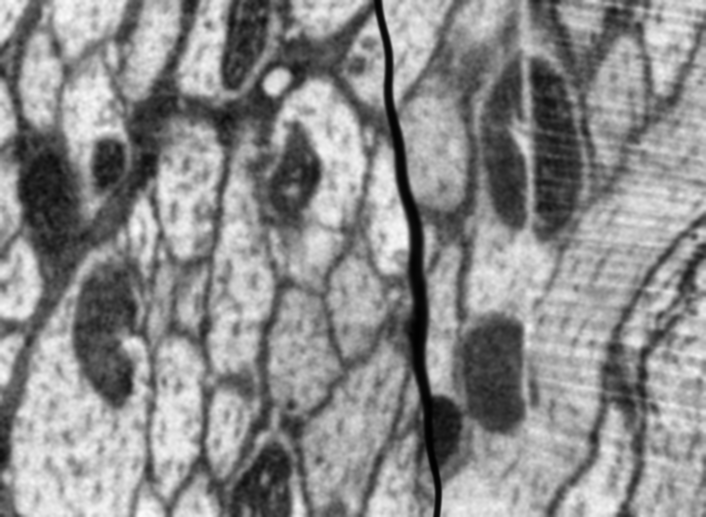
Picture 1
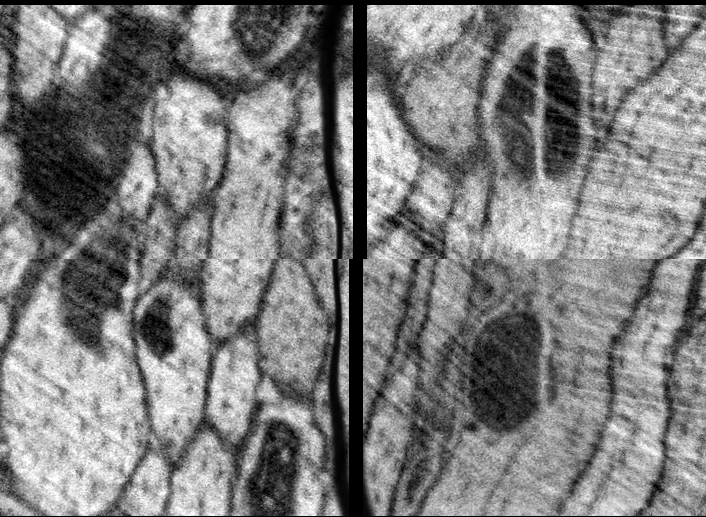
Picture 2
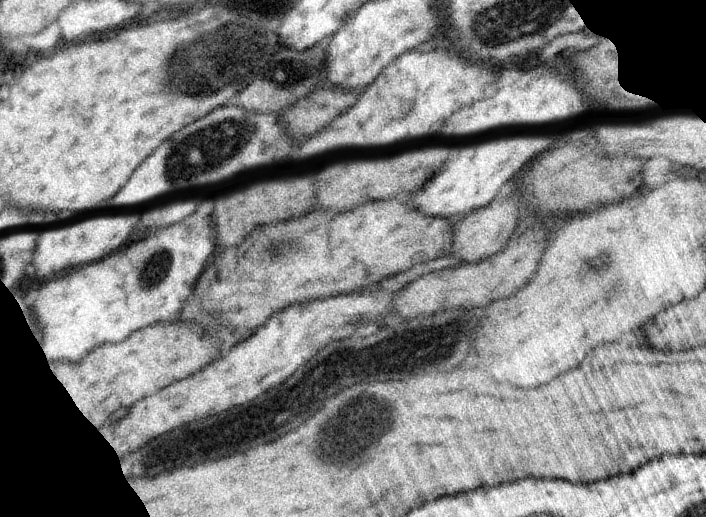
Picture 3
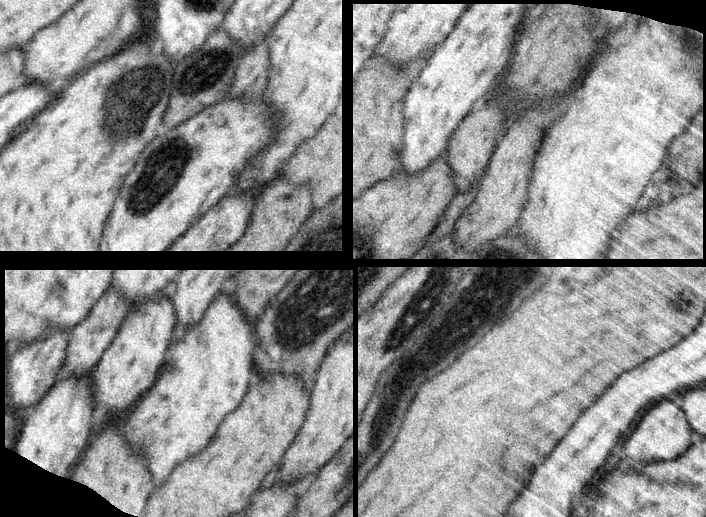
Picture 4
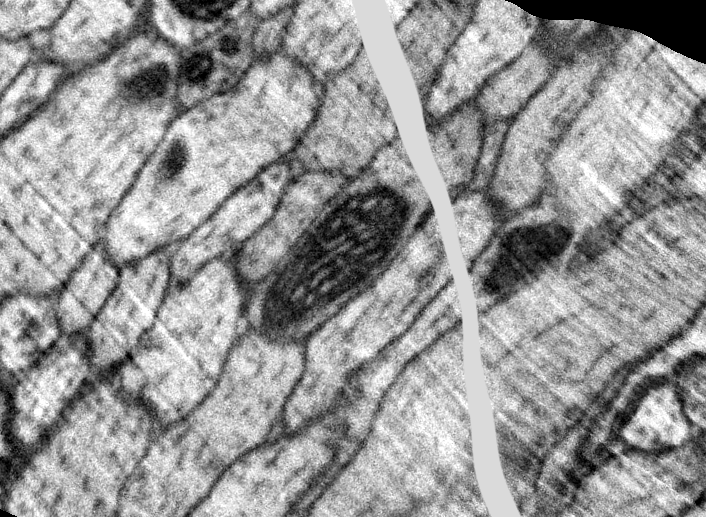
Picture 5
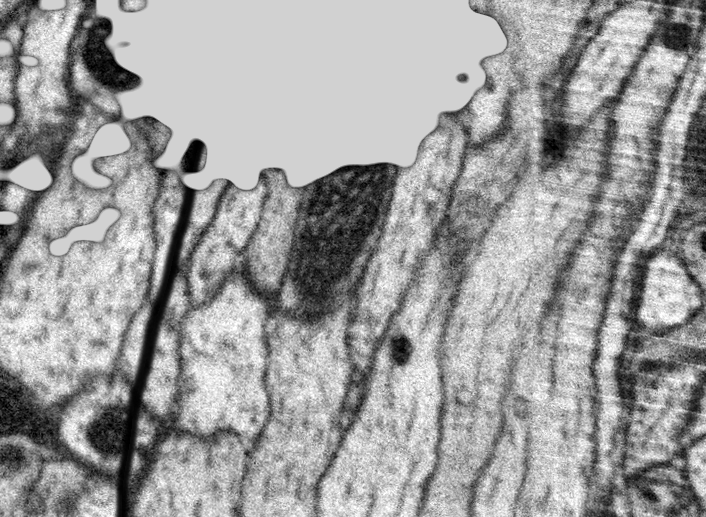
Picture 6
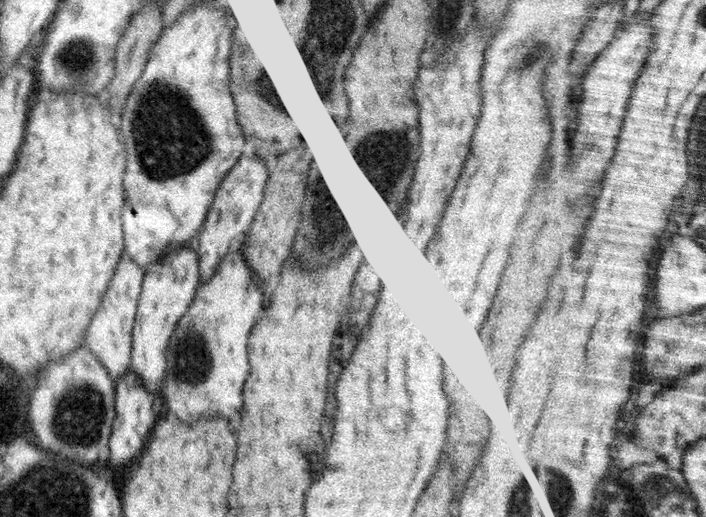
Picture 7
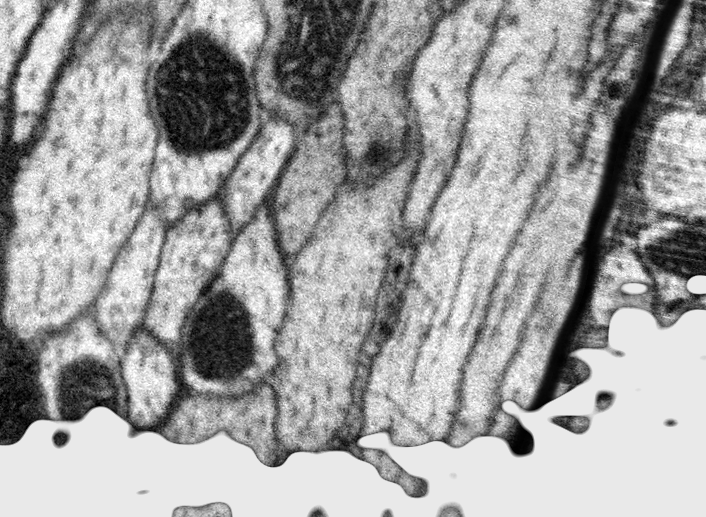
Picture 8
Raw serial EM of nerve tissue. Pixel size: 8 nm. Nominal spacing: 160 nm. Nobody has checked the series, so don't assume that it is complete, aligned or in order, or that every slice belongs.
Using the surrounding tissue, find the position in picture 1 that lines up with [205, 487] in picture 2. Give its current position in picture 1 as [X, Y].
[196, 489]

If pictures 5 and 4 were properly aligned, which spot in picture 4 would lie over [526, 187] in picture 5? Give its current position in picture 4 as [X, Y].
[512, 194]

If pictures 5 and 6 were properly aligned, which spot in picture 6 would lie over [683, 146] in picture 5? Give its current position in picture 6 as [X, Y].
[594, 27]

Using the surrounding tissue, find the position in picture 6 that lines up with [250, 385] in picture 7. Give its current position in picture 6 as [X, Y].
[261, 372]

